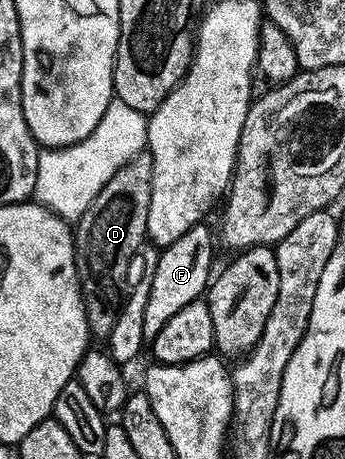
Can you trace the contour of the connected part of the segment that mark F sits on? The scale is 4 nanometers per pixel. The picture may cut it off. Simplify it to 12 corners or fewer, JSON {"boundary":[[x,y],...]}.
{"boundary":[[191,227],[151,268],[145,340],[207,292],[212,235]]}

